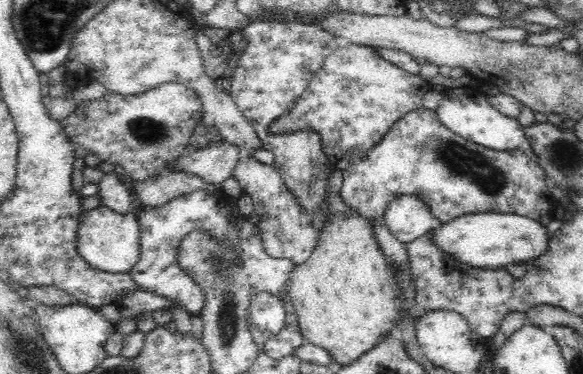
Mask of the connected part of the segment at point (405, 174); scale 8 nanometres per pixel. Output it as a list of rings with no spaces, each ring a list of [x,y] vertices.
[[[423,107],[406,113],[394,125],[390,125],[388,133],[378,141],[378,145],[345,166],[342,175],[343,183],[338,195],[344,203],[370,220],[383,216],[388,203],[402,195],[420,197],[442,224],[469,213],[516,213],[544,225],[555,219],[553,210],[557,201],[551,195],[546,172],[538,163],[538,156],[528,145],[510,151],[482,147],[450,131],[442,125],[435,111]]]

